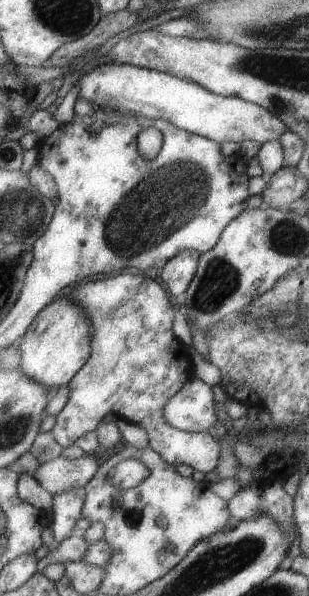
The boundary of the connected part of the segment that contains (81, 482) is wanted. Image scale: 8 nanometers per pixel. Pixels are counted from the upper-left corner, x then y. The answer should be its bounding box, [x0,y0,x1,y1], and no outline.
[33,452,101,496]

